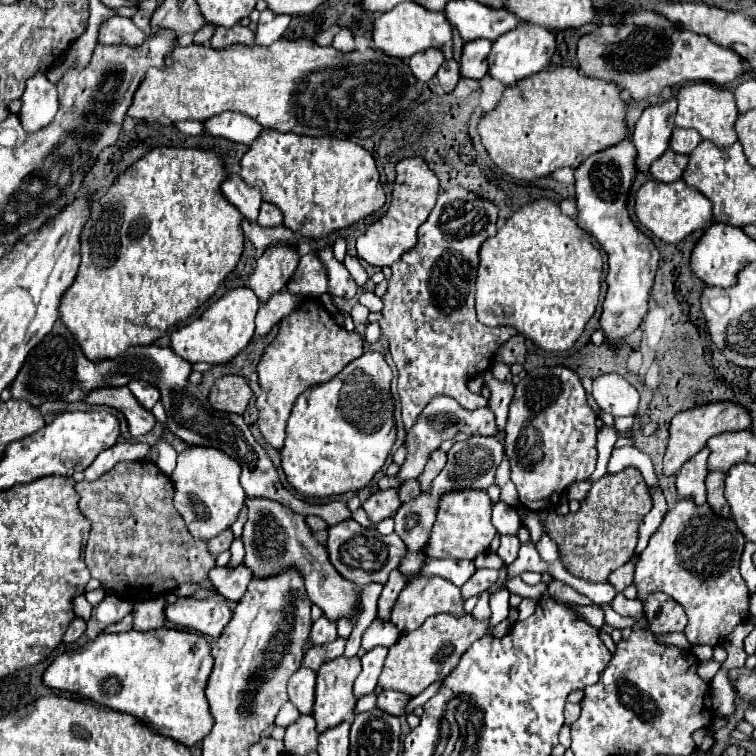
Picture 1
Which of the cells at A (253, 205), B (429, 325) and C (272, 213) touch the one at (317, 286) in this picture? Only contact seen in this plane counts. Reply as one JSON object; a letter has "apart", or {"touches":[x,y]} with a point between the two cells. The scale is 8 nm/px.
{"A":"apart","B":"apart","C":"apart"}

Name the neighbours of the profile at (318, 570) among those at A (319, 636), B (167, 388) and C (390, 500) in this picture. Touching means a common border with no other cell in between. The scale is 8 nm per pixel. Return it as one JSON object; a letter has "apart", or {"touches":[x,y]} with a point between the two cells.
{"A":{"touches":[328,619]},"B":{"touches":[278,503]},"C":"apart"}

